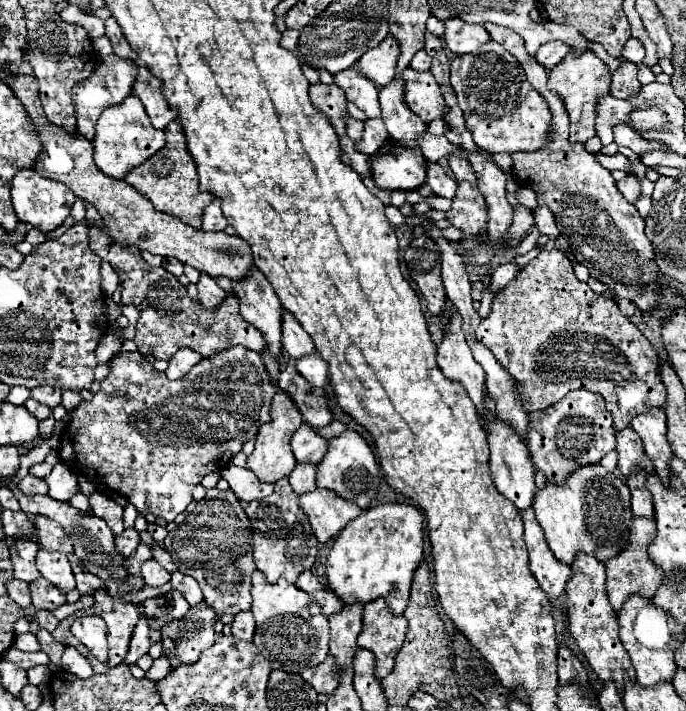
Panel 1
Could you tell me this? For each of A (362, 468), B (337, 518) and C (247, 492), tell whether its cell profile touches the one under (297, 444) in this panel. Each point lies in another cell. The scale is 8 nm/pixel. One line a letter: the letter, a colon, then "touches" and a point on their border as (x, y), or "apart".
A: touches (324, 454)
B: apart
C: apart

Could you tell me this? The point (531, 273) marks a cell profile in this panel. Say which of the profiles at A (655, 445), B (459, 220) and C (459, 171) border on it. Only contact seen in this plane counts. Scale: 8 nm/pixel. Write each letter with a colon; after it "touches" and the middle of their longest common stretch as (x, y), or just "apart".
A: touches (645, 412)
B: apart
C: apart

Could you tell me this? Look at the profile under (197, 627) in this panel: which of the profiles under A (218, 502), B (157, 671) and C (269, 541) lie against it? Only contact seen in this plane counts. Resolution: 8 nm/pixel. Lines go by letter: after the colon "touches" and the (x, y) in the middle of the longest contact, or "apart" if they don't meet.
A: touches (210, 606)
B: touches (167, 660)
C: apart

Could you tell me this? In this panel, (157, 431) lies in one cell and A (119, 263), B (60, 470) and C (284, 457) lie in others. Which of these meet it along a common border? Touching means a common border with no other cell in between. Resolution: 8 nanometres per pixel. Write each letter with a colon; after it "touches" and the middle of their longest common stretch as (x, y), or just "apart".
A: touches (233, 346)
B: touches (69, 467)
C: touches (270, 415)

